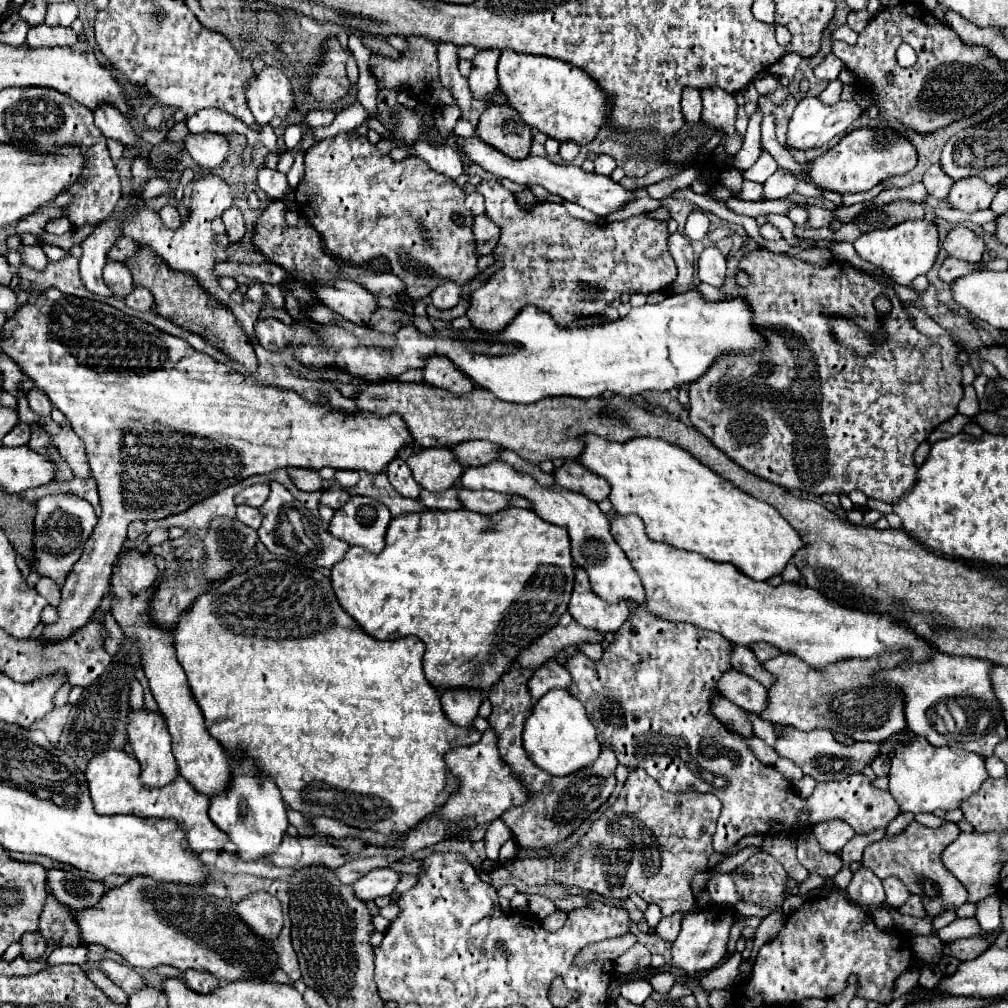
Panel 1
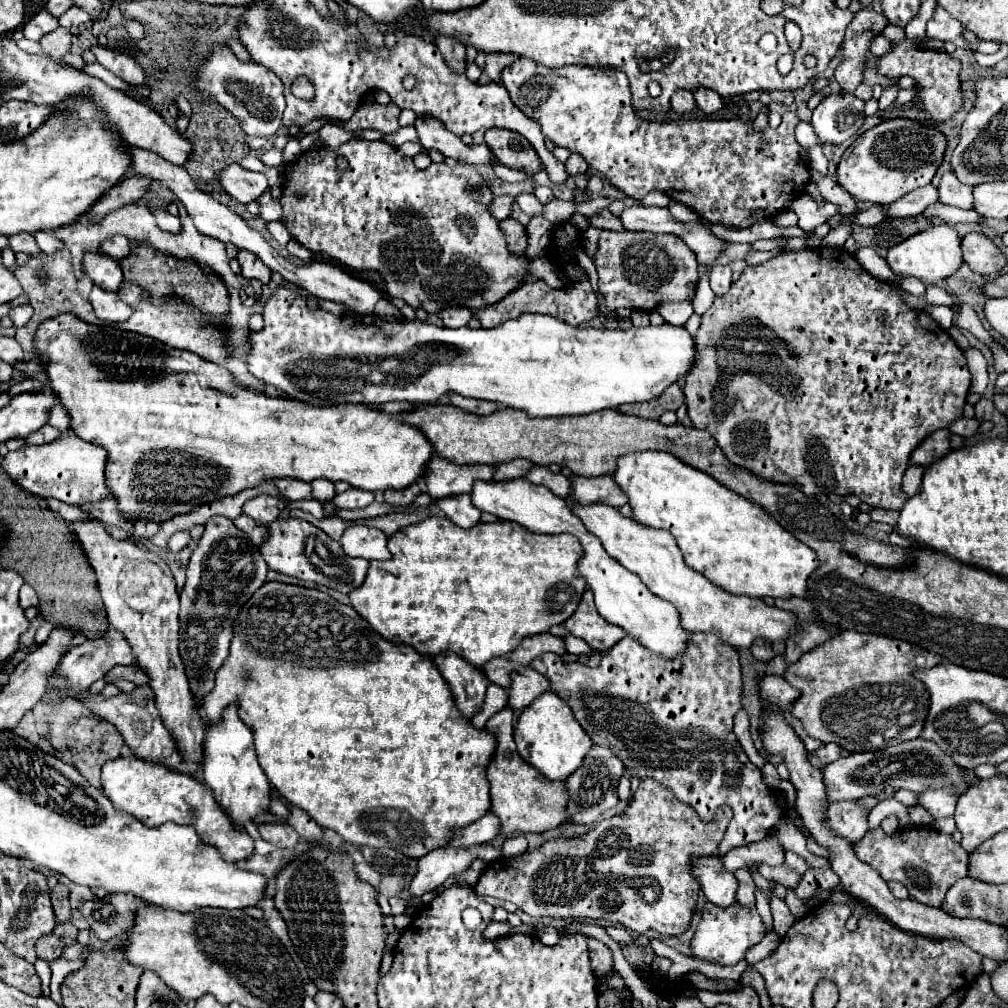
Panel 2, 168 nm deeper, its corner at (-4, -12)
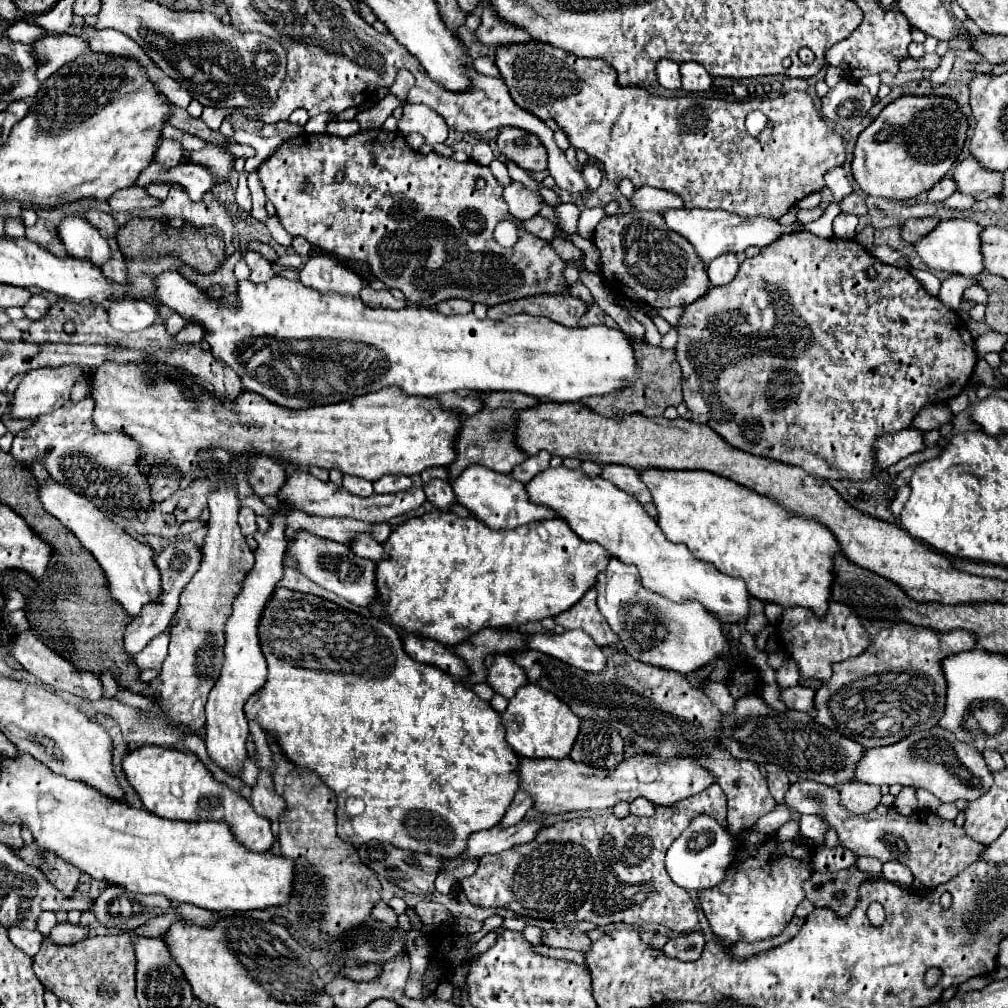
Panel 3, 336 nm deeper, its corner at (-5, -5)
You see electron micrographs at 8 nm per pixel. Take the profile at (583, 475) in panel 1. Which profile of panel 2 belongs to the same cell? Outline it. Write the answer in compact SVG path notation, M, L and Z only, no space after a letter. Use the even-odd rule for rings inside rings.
M609 474L599 478L579 478L571 476L573 490L569 494L569 500L573 504L609 504L609 506L625 506L627 496L617 488L617 484L611 480Z

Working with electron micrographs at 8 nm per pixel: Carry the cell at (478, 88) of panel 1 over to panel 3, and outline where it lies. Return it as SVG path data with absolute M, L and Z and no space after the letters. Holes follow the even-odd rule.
M490 5L482 7L482 23L476 29L476 37L486 47L528 41L528 33L524 33L524 29L516 29L516 25L508 25L506 21L502 21L496 9L492 9Z

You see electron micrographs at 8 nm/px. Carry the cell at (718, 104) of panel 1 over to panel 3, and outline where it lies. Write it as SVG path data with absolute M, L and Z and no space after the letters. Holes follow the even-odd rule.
M692 61L680 63L680 79L682 79L682 89L690 93L708 91L712 87L712 77L708 75L708 71Z

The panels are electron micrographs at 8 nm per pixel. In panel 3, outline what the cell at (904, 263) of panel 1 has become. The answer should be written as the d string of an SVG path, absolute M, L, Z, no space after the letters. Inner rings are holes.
M948 219L940 221L940 225L928 233L924 239L916 243L916 251L922 257L922 261L934 269L946 271L946 273L962 273L962 275L980 275L984 271L984 257L980 249L980 233L982 225L970 219Z

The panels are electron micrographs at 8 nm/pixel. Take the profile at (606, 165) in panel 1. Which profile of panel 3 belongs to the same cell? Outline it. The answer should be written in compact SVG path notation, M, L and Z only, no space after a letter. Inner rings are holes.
M586 165L584 167L584 171L582 171L582 175L584 175L584 179L586 179L586 183L588 183L588 187L590 189L598 189L600 187L600 179L602 179L602 171L596 167L596 165Z

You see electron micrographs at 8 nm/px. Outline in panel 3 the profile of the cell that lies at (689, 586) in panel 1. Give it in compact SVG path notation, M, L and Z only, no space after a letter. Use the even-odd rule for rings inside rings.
M562 465L546 469L524 487L532 503L552 509L580 539L600 543L612 557L626 565L634 563L646 589L672 601L700 601L710 613L720 617L722 623L738 623L748 617L748 591L744 581L728 577L710 563L696 559L686 545L668 541L636 497L616 489L612 481L588 477L582 469L566 469Z

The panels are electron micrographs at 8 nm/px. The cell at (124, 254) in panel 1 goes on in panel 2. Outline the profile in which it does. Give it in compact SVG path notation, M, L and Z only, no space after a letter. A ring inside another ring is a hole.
M113 236L111 240L103 242L101 252L105 256L111 256L113 260L121 260L123 256L127 256L127 252L131 252L131 244L129 244L129 240L125 236Z

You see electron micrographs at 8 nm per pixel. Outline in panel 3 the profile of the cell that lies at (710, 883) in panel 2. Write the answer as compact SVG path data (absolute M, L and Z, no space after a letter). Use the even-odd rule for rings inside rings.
M698 815L690 821L688 829L668 847L666 851L666 871L670 879L686 891L702 891L722 883L728 865L732 863L734 839L726 827L722 827L714 817Z

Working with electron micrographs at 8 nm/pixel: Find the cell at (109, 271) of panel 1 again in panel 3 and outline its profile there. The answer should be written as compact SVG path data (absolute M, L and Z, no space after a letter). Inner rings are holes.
M78 215L64 217L58 225L58 235L66 245L68 255L78 259L90 259L98 267L104 261L108 261L112 253L108 241L84 217L78 217Z

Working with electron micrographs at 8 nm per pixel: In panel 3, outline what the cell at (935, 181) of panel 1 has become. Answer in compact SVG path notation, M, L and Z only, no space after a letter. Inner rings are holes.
M966 157L956 169L952 179L958 185L958 191L964 195L972 195L976 201L996 197L1000 195L1002 189L1002 179L1004 175L1000 171L990 171L984 169L976 157Z

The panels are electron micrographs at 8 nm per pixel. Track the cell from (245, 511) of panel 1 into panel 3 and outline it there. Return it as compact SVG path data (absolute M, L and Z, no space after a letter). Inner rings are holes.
M242 507L240 509L240 515L238 515L238 525L242 529L244 535L254 535L258 531L258 525L256 525L256 513L248 507Z

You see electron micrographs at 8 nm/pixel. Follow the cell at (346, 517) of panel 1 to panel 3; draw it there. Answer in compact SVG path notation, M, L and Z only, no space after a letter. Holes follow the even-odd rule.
M358 533L356 535L356 541L352 545L352 553L354 555L360 555L362 559L370 559L374 563L386 559L386 553L384 553L382 545L376 543L368 533Z

